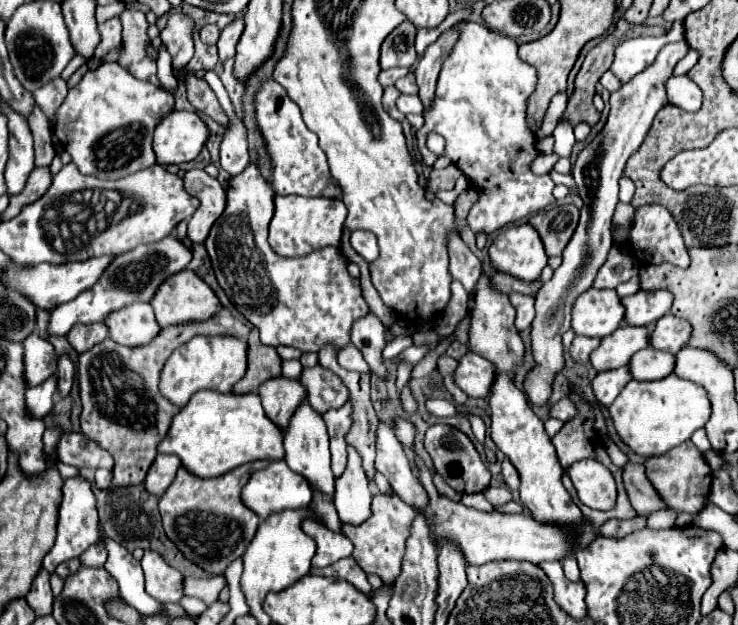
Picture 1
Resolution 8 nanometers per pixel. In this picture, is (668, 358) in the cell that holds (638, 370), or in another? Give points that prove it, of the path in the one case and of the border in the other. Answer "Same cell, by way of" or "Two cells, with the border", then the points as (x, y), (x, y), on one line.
Same cell, by way of (653, 367)

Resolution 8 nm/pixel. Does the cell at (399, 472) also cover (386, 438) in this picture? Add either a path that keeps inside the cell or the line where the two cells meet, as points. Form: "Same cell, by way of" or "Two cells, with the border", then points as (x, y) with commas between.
Same cell, by way of (393, 455)

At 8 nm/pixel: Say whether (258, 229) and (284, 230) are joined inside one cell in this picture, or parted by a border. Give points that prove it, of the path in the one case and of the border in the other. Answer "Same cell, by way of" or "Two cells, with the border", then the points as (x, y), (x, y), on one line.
Two cells, with the border (275, 196), (275, 209), (269, 224), (267, 240), (271, 250), (274, 250), (280, 257), (300, 258), (308, 256), (324, 247), (340, 246)

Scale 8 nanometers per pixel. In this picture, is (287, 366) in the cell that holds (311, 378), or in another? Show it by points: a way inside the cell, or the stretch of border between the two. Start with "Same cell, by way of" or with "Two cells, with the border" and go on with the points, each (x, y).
Two cells, with the border (299, 380), (299, 378), (301, 378), (302, 376), (303, 368)

